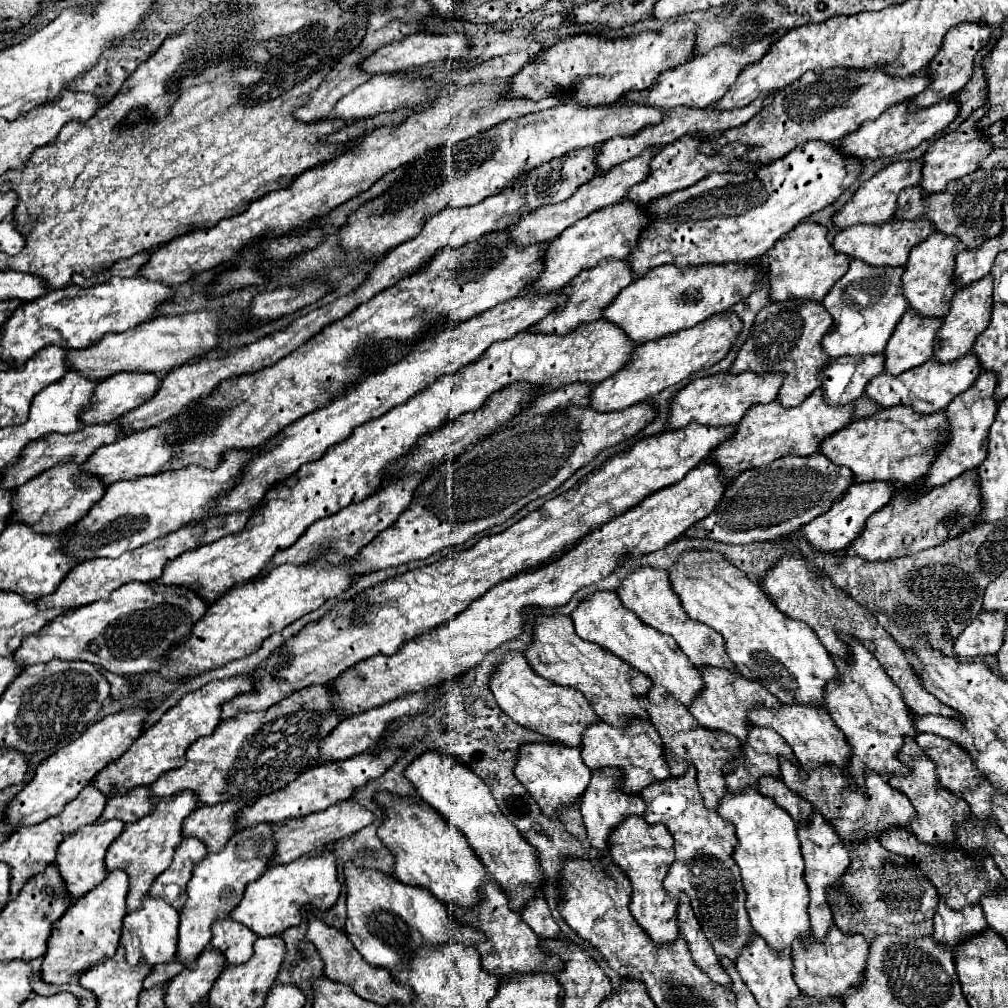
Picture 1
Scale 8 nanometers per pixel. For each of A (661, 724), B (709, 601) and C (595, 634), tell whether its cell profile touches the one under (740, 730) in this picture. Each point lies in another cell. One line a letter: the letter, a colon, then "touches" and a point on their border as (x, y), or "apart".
A: touches (712, 729)
B: touches (761, 682)
C: touches (702, 686)

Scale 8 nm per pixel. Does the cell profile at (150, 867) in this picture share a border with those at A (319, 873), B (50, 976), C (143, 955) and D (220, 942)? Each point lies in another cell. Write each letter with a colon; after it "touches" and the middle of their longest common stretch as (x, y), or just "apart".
A: apart
B: touches (128, 885)
C: touches (139, 905)
D: apart

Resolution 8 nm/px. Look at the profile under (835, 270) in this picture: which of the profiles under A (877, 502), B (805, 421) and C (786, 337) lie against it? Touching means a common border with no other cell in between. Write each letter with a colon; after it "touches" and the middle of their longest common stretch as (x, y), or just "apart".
A: apart
B: apart
C: touches (797, 300)

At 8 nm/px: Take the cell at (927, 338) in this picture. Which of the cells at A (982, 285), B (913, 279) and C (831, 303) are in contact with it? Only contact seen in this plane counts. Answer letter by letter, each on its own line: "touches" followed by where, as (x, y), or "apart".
A: touches (935, 337)
B: touches (924, 316)
C: touches (894, 330)

